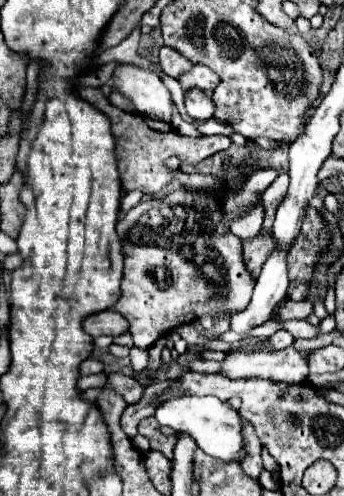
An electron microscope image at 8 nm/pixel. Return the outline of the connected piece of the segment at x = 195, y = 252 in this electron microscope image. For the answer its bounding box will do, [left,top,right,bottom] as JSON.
[114,188,254,348]

